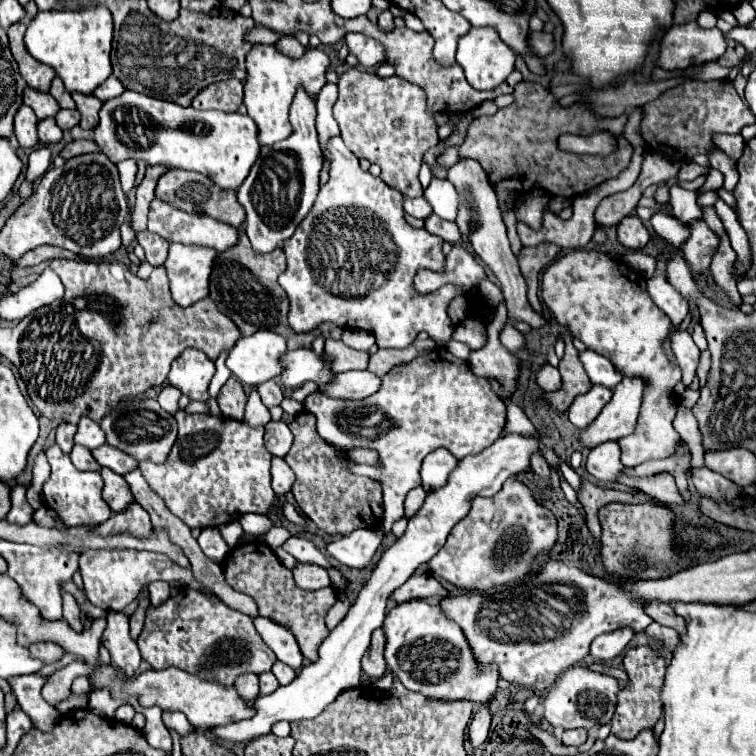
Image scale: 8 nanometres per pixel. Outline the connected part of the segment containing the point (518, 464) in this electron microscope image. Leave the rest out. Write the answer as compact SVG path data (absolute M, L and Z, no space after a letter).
M542 430L530 436L508 434L508 436L498 438L490 448L486 448L478 456L462 458L458 468L448 476L446 486L428 492L422 508L408 520L408 528L404 536L398 538L396 544L384 552L384 556L380 558L378 566L372 572L372 578L360 590L356 602L352 604L342 624L338 624L330 632L330 636L322 642L318 650L320 660L302 668L300 674L288 686L280 686L278 690L274 690L274 694L266 694L266 696L260 694L252 702L252 708L254 708L252 718L238 720L228 726L210 728L210 734L220 740L248 744L248 740L256 740L260 736L270 734L272 726L280 720L294 722L302 718L316 718L330 702L334 702L334 698L340 692L358 688L360 686L360 660L370 644L372 630L380 628L384 622L388 596L396 588L400 588L420 564L426 564L444 546L450 530L468 514L472 498L494 496L510 476L514 476L516 472L530 470L532 454L540 452L540 442L542 442Z

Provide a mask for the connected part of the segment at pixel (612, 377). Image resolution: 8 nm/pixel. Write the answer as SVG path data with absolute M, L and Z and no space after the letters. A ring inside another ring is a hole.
M594 350L580 352L580 360L582 360L582 364L584 364L584 368L594 384L614 388L624 378L620 372L616 372L616 368L610 360L606 360L602 354L598 354Z

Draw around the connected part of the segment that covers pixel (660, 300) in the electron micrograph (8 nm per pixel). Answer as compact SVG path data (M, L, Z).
M660 258L658 272L646 284L648 284L648 294L654 300L654 304L662 312L666 312L666 316L672 320L674 326L678 326L688 314L688 302L666 280L666 276L664 276L664 258Z

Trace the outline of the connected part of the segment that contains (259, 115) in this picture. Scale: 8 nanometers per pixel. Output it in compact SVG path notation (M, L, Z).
M256 44L250 54L246 56L246 66L248 66L248 80L244 84L244 104L248 108L248 116L258 124L258 142L260 144L274 144L290 136L292 128L288 122L288 108L292 104L296 86L302 82L310 94L318 94L320 88L326 84L326 68L330 60L328 56L318 50L306 50L302 58L294 60L288 58L286 54L278 52L274 46L266 44Z

